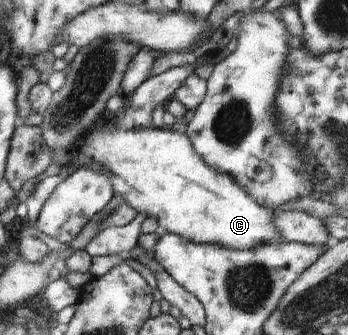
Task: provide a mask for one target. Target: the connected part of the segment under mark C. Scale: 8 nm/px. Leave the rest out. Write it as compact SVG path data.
M119 122L104 124L85 138L85 144L71 156L70 164L107 172L115 196L121 196L138 213L155 218L165 233L177 234L193 244L219 244L231 250L249 250L259 244L284 241L275 221L276 210L263 208L232 177L209 168L183 132L153 126L125 130Z

